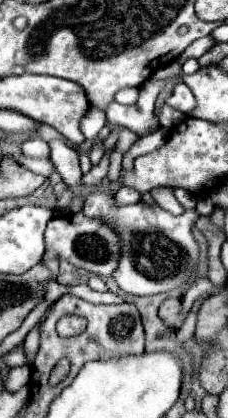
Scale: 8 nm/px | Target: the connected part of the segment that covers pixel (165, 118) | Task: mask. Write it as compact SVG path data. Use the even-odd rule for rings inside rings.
M163 105L163 107L159 109L159 115L157 115L157 117L159 117L161 127L165 127L165 129L173 129L185 115L183 115L181 111L169 107L169 105Z

